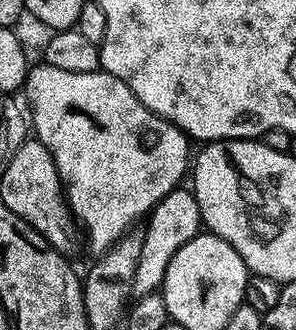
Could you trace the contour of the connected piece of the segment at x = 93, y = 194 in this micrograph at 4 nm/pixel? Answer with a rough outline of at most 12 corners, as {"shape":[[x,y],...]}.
{"shape":[[41,62],[31,130],[89,249],[190,171],[190,140],[118,77]]}

